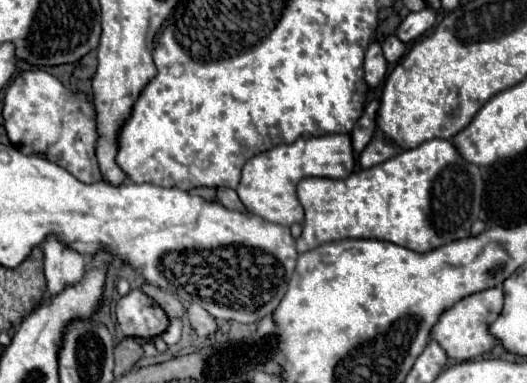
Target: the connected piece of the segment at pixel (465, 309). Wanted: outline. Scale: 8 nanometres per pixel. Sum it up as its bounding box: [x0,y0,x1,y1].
[431,287,503,361]

